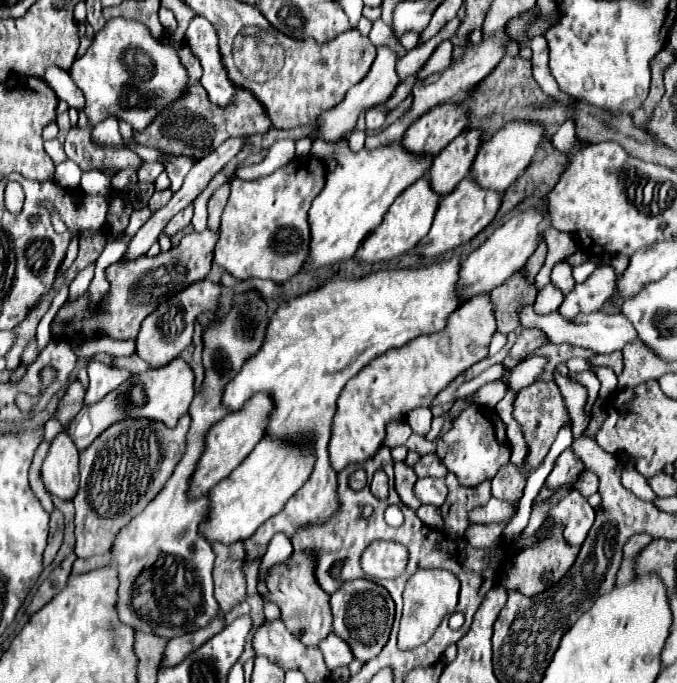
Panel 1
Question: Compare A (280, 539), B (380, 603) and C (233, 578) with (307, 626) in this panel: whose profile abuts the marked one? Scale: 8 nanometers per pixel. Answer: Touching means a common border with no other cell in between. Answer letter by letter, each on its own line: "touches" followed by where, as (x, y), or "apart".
A: touches (279, 562)
B: touches (331, 613)
C: apart

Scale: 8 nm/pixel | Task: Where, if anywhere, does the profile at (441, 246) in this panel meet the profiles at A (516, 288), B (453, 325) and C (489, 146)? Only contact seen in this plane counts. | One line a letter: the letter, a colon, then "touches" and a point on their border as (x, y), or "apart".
A: apart
B: apart
C: touches (484, 187)

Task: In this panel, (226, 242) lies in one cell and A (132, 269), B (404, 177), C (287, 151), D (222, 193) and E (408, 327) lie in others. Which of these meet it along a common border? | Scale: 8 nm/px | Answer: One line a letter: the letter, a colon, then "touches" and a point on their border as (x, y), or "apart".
A: touches (215, 246)
B: touches (309, 224)
C: touches (265, 174)
D: touches (225, 205)
E: touches (265, 279)

